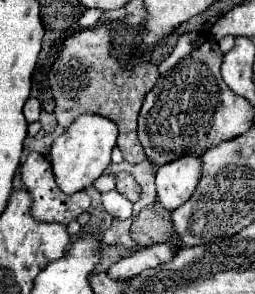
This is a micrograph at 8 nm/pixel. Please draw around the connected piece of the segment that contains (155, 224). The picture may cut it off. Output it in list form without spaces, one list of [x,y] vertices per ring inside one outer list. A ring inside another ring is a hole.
[[[159,202],[143,208],[131,224],[131,236],[141,248],[171,242],[175,236],[171,212],[165,210]]]

